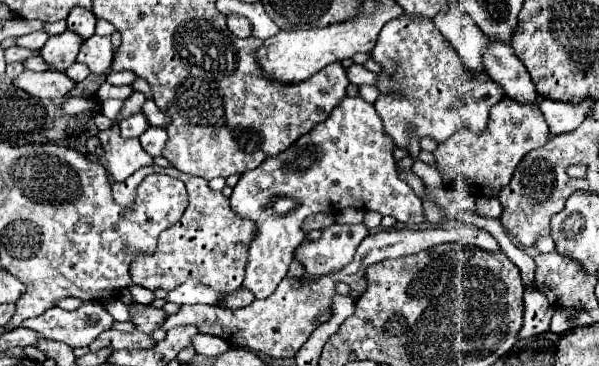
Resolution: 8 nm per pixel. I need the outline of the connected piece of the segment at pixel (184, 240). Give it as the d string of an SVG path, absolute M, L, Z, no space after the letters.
M155 164L137 170L125 182L115 182L111 186L113 200L123 208L133 208L137 186L149 174L169 174L183 180L189 192L189 206L177 224L173 224L171 228L159 234L159 242L153 254L135 254L129 268L133 284L149 290L155 288L173 290L179 284L183 284L187 278L199 278L201 282L213 286L215 290L227 292L239 288L245 274L247 250L255 234L253 222L237 216L229 206L229 198L225 198L221 192L211 190L205 178L185 174L177 168L161 168Z

